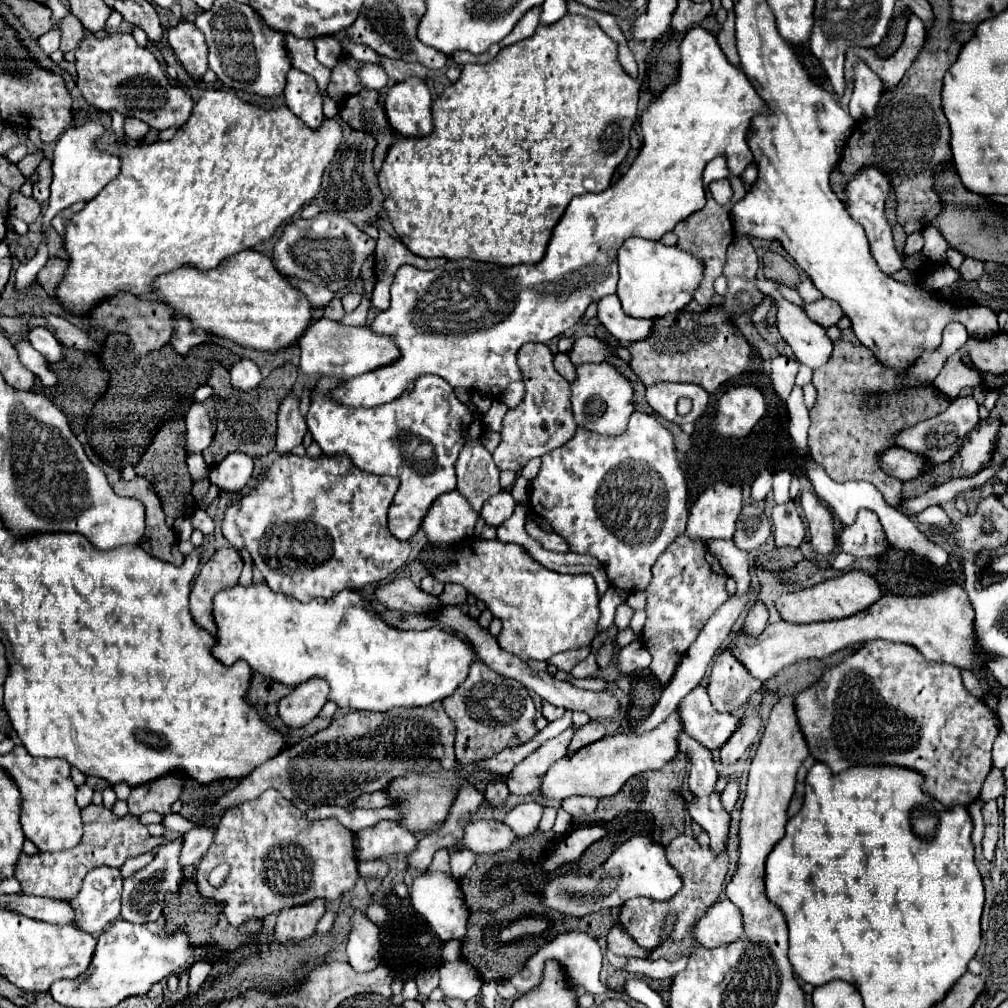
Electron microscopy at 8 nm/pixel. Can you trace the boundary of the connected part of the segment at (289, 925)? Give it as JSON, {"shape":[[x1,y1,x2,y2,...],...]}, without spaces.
{"shape":[[315,900,315,902,305,904,305,906,281,910,277,916,275,932,283,940,293,940,293,942,305,940,305,938,315,934,317,922,323,914,325,914,323,900]]}

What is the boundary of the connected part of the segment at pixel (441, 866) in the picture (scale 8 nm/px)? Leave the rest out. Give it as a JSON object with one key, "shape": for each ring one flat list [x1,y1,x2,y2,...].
{"shape":[[439,850,429,866,429,870,443,870,445,874,449,874,449,850]]}

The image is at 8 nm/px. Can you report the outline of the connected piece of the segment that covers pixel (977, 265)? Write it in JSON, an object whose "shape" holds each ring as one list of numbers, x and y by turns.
{"shape":[[965,258,965,262,961,264,959,272,961,272,961,278,967,280,967,282,979,280,983,276,983,262,973,260,973,258]]}

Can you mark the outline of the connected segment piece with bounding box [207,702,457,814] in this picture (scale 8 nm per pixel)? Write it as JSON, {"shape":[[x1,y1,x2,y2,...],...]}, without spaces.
{"shape":[[441,702,429,704,427,708,393,708,391,712,355,710,255,768,251,776,247,776,235,790,221,796,207,812,215,814,247,800,255,800,269,788,279,790,291,800,291,778,291,802,299,802,303,812,325,804,341,806,351,812,355,796,361,792,383,790,391,780,397,780,407,772,421,772,421,768,427,766,427,760,439,760,441,768,453,768,457,764,453,742,455,724,451,724,451,718,443,712]]}

